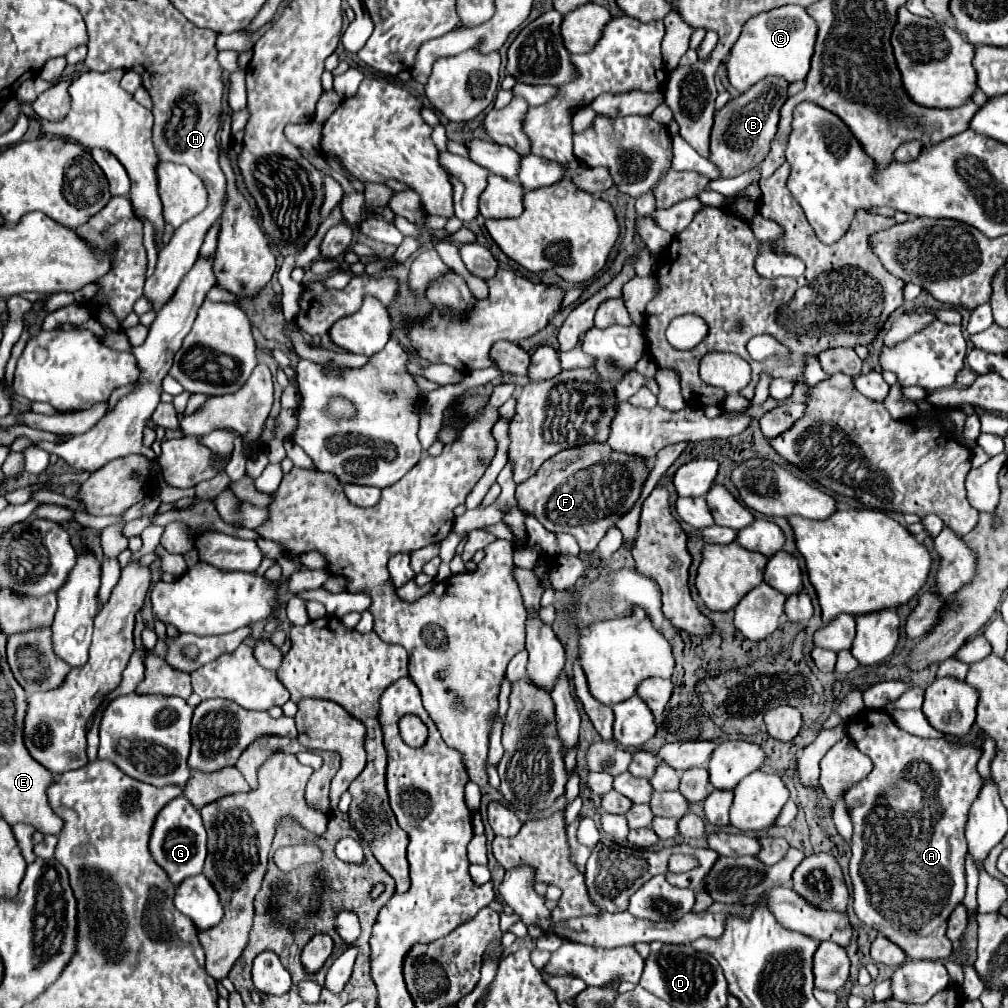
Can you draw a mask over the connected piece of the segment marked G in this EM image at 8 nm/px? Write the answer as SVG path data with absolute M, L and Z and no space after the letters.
M184 796L170 800L154 820L148 848L154 862L168 874L174 886L178 886L188 876L200 874L206 858L206 830L200 812Z

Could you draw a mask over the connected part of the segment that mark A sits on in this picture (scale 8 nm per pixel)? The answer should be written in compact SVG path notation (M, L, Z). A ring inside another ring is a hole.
M862 710L858 716L854 716L852 720L848 720L846 724L846 736L856 744L856 748L866 754L874 768L872 772L860 780L856 786L852 786L850 790L846 790L846 794L842 796L848 812L850 812L850 818L852 818L852 824L854 824L854 912L856 916L876 928L878 932L886 934L888 940L892 940L894 944L898 944L910 960L946 960L952 952L952 942L948 940L946 936L946 920L948 916L952 914L952 910L962 902L964 898L964 892L966 892L966 870L964 870L964 860L966 860L966 840L964 840L964 824L968 820L968 810L970 810L970 804L978 798L978 792L980 792L980 786L984 784L980 774L976 772L976 764L982 756L982 748L974 746L974 744L962 744L962 742L948 742L944 738L940 740L928 740L928 738L918 738L918 736L912 736L908 732L904 732L902 728L898 728L898 724L894 724L892 716L884 710Z

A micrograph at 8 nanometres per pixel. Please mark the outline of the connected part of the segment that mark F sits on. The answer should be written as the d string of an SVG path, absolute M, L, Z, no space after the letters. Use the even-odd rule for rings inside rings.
M584 444L558 452L526 482L518 484L518 506L536 516L550 532L568 532L582 550L594 550L606 530L632 508L652 462L612 452L608 444Z

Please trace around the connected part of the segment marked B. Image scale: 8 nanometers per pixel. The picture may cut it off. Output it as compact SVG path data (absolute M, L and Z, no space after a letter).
M770 76L754 84L738 98L732 98L722 110L714 116L712 138L710 138L710 156L708 160L722 170L720 178L734 178L754 166L760 166L770 152L770 144L778 132L780 108L788 100L788 82L780 76Z

